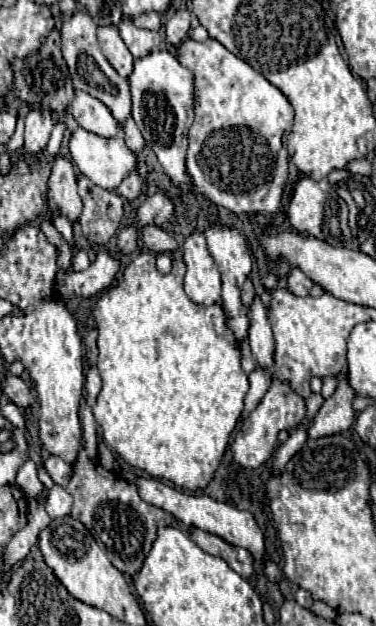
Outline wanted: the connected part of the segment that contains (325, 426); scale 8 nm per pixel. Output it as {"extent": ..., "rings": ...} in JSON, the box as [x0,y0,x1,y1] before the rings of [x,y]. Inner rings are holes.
{"extent":[309,376,355,438],"rings":[[[339,376],[339,384],[333,396],[325,400],[321,410],[313,418],[309,426],[309,436],[321,438],[321,436],[347,432],[355,420],[355,410],[351,406],[353,398],[355,398],[355,390],[349,386],[349,380],[345,376]]]}

